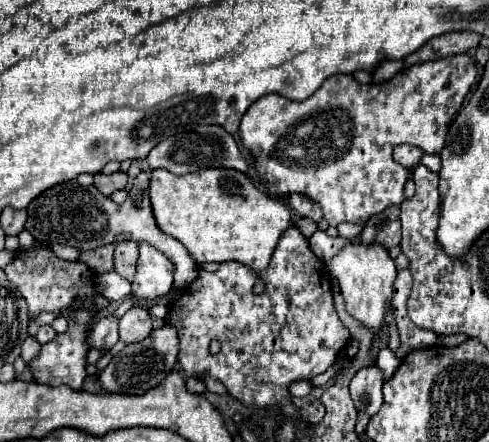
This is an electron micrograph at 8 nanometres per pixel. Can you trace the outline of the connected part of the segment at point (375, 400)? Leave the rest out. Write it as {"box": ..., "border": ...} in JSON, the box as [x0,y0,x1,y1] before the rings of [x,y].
{"box":[350,366,382,416],"border":[[[376,366],[360,368],[350,382],[350,396],[360,412],[374,416],[382,406],[382,372]]]}

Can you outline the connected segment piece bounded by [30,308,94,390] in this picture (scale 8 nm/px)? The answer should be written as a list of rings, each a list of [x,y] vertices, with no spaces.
[[[78,308],[76,316],[74,316],[74,322],[70,322],[70,330],[64,332],[64,334],[58,334],[56,340],[48,342],[42,346],[40,350],[40,356],[30,364],[32,368],[32,376],[36,382],[40,384],[48,384],[48,386],[60,386],[60,384],[66,384],[74,390],[80,390],[84,380],[86,380],[86,352],[88,352],[88,346],[86,346],[86,332],[88,332],[88,324],[92,320],[94,312],[92,310],[86,310],[86,308]]]

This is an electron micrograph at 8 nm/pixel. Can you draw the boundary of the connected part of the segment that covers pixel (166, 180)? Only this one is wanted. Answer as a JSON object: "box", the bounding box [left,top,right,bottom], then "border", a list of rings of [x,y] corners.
{"box":[150,168,290,270],"border":[[[206,168],[186,176],[152,170],[150,204],[158,228],[182,242],[198,266],[208,262],[246,262],[254,270],[268,266],[280,234],[290,226],[290,208],[262,194],[244,172]]]}

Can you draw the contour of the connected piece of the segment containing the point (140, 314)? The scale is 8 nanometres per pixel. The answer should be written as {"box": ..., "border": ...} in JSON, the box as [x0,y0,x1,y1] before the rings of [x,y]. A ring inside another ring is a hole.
{"box":[120,306,152,344],"border":[[[134,306],[120,318],[120,340],[124,344],[142,342],[152,332],[152,320],[146,308]]]}

